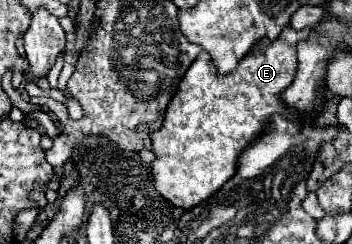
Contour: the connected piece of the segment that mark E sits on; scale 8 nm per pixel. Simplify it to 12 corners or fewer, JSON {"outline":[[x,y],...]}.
{"outline":[[310,28],[260,40],[228,74],[202,52],[152,132],[154,188],[190,210],[296,76]]}

